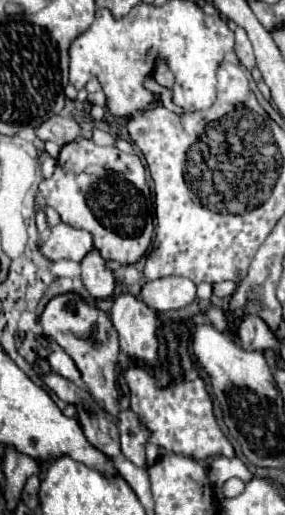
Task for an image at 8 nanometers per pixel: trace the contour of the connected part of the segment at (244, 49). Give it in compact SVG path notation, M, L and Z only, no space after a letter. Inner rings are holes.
M237 27L235 29L235 55L239 57L239 61L251 71L255 67L255 55L253 55L253 47L247 39L247 33L245 29Z

